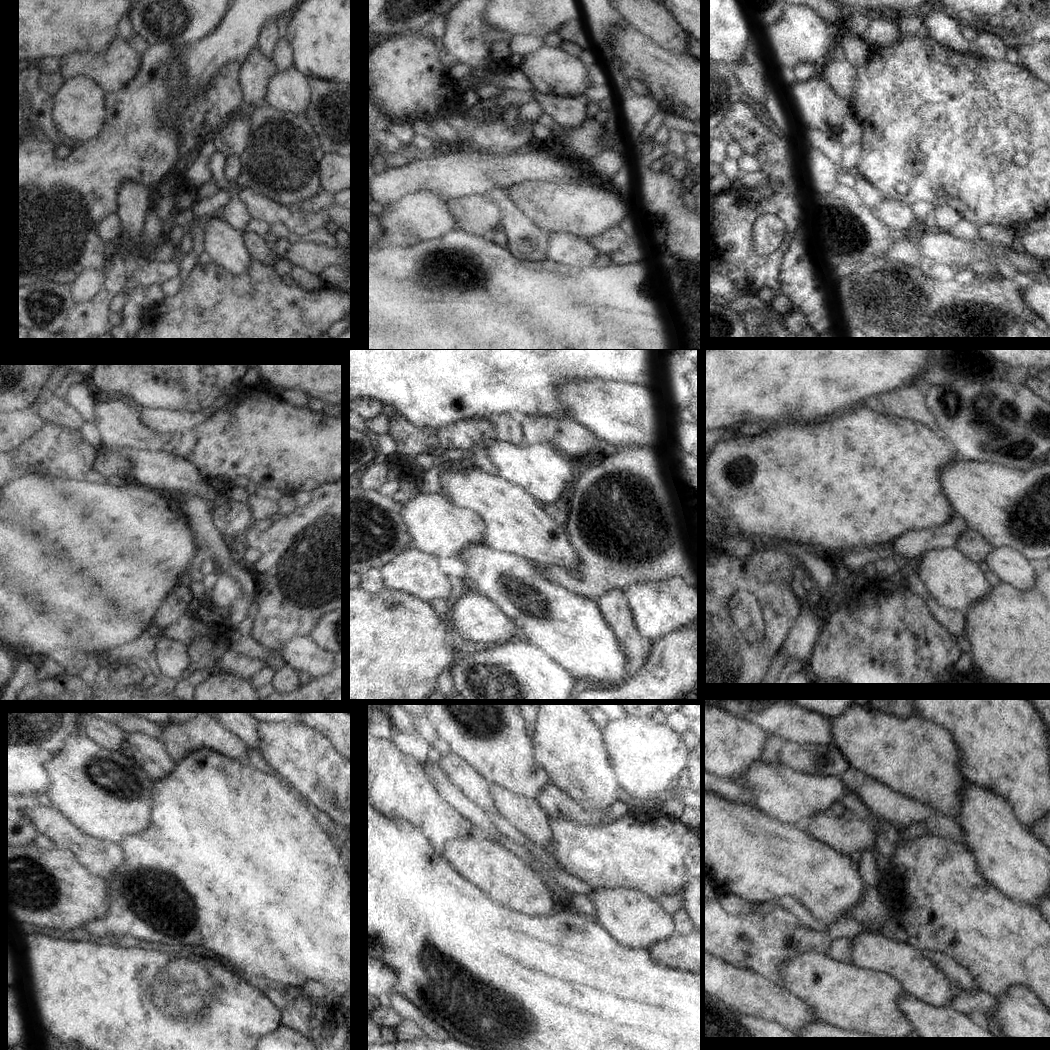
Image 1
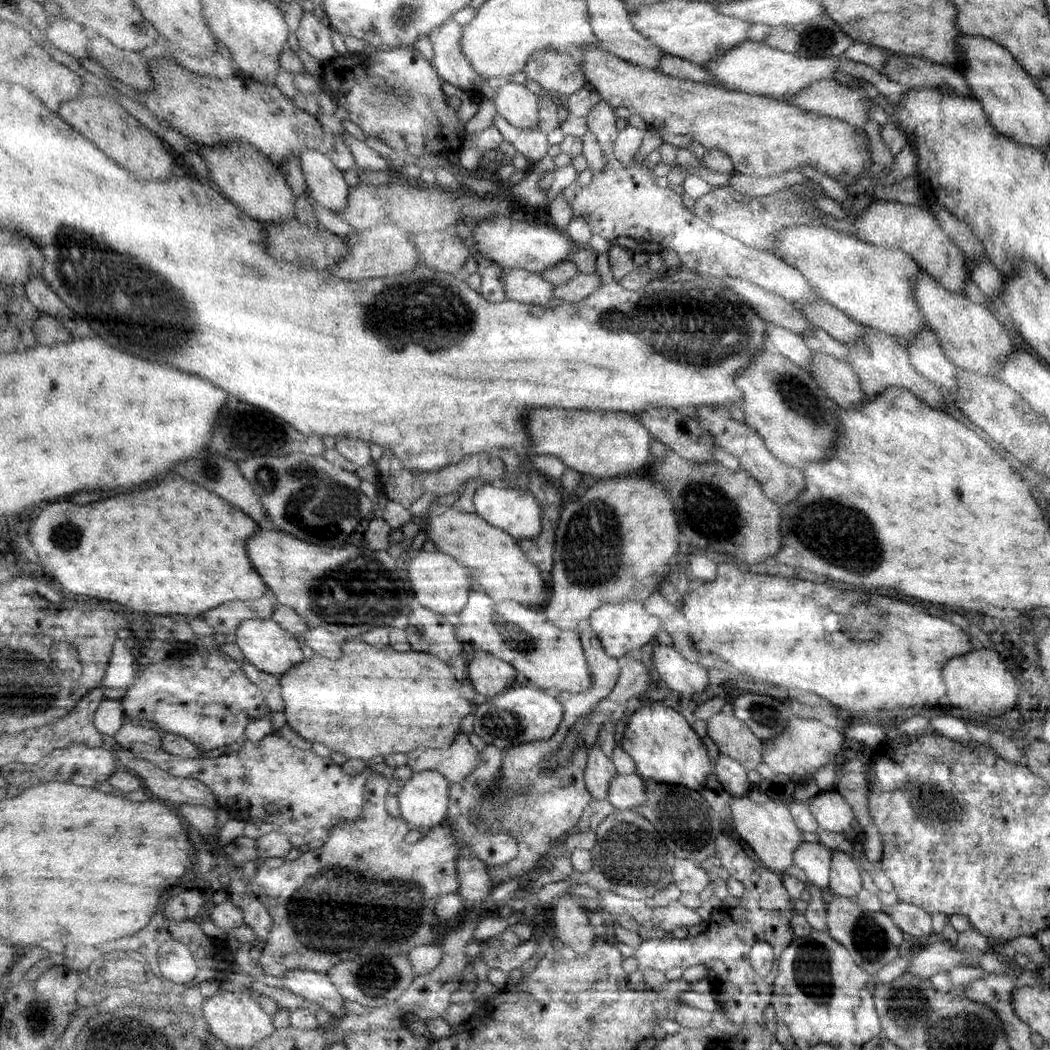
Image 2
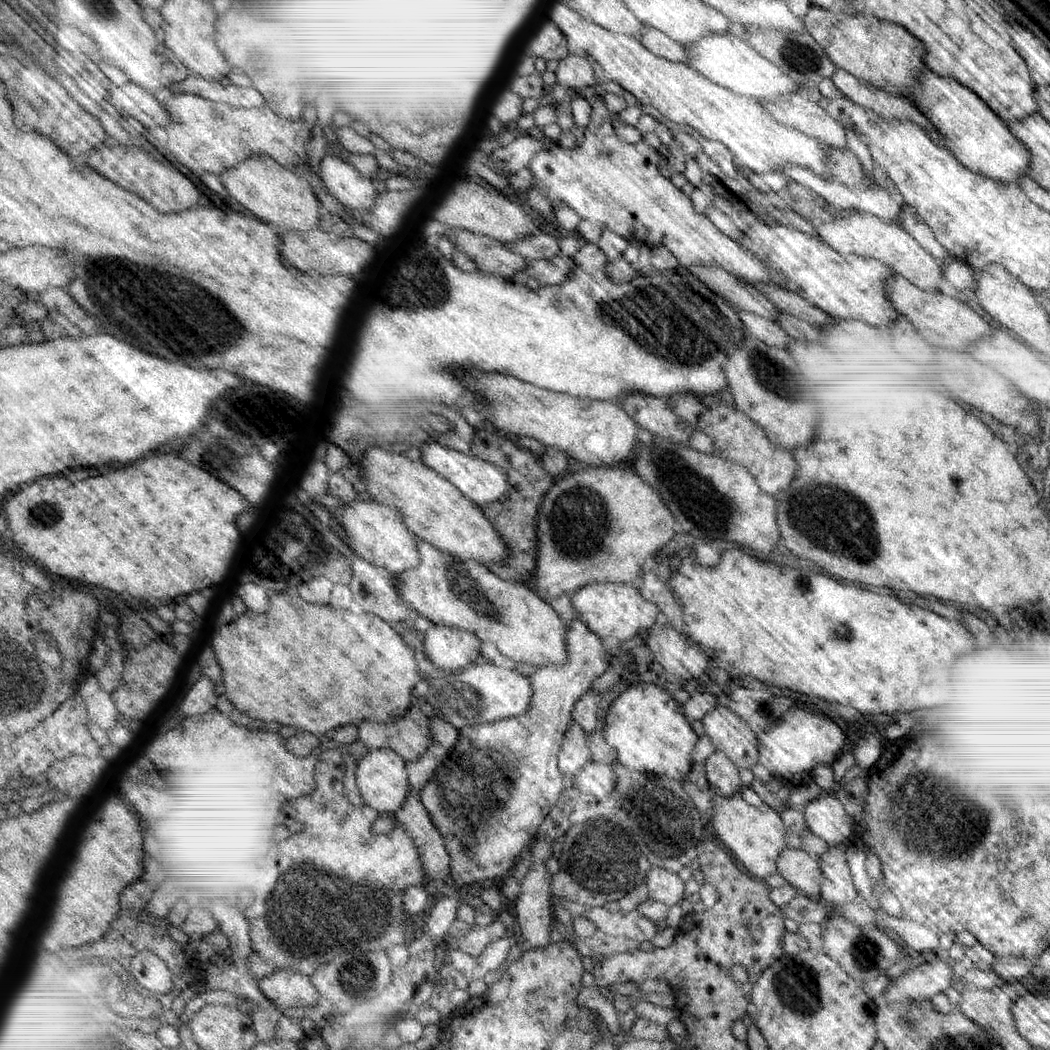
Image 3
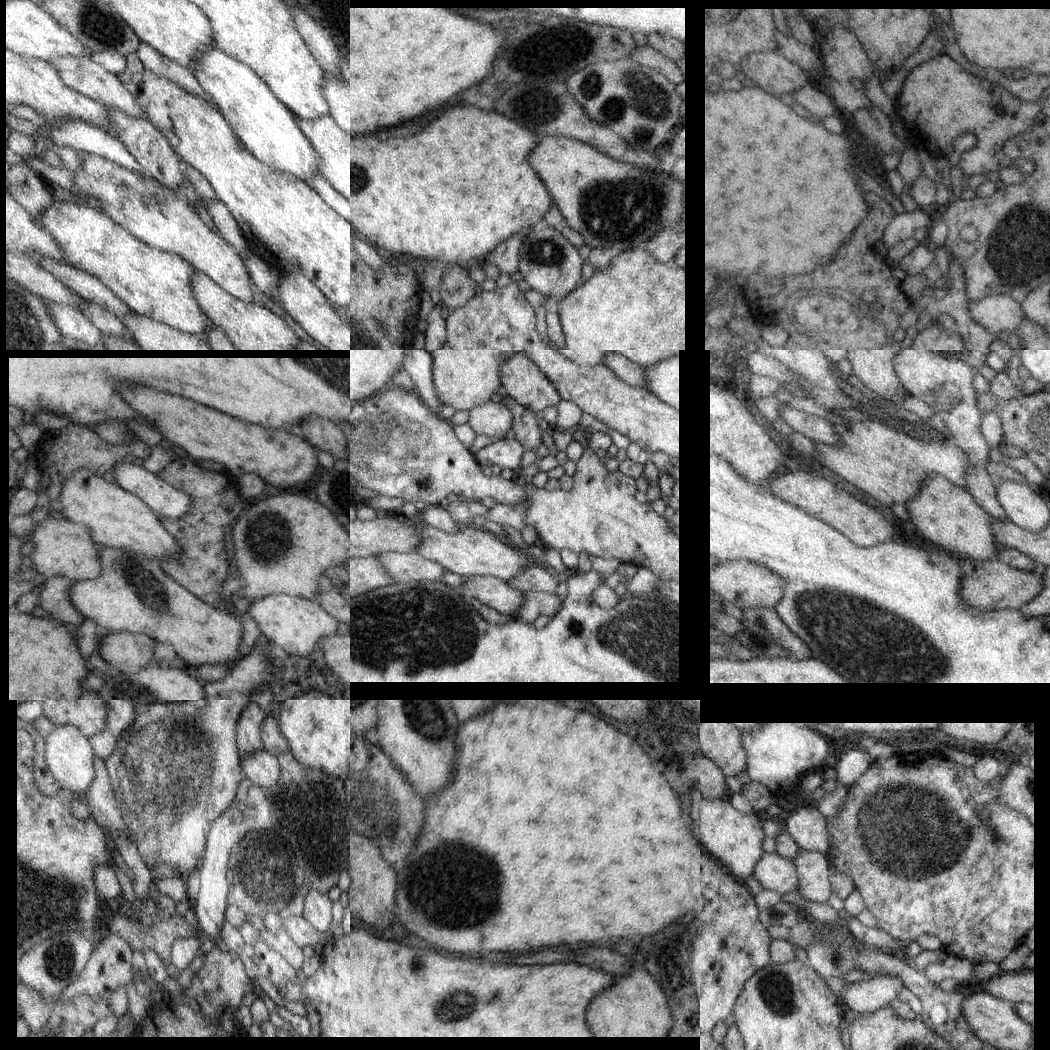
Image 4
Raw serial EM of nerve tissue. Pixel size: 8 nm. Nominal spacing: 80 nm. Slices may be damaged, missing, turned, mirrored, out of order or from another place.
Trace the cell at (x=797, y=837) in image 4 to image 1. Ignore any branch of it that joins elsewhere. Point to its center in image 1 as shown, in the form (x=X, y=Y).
(x=815, y=105)

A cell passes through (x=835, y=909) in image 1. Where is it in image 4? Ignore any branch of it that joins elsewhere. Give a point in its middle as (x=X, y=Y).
(x=604, y=398)

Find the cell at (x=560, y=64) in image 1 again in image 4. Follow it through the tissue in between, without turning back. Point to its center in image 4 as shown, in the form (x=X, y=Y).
(x=492, y=419)

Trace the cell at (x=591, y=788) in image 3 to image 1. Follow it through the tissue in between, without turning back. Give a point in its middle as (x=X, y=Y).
(x=290, y=91)

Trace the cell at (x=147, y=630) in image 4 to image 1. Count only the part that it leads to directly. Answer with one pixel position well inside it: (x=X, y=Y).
(x=568, y=626)

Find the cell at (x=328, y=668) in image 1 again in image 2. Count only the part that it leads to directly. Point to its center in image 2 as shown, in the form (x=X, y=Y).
(x=317, y=987)

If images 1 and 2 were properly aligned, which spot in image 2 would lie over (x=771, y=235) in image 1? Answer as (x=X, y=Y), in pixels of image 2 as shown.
(x=765, y=960)

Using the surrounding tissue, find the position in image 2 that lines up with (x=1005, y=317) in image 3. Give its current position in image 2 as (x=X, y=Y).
(x=1015, y=318)

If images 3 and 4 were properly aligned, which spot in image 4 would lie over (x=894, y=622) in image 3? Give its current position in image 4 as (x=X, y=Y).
(x=523, y=983)

